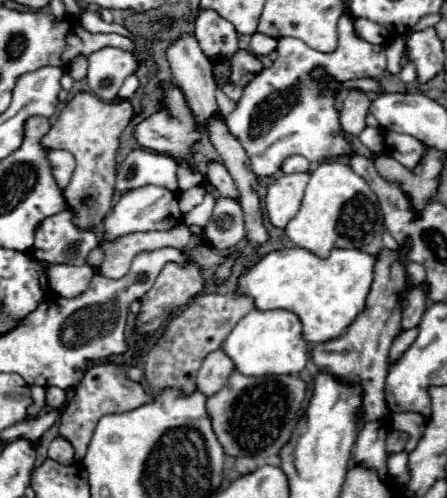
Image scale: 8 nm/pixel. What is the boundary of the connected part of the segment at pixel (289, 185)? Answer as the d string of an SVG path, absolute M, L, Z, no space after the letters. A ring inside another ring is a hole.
M291 173L291 175L281 175L269 185L265 205L269 221L275 227L285 227L297 215L307 181L309 173Z

